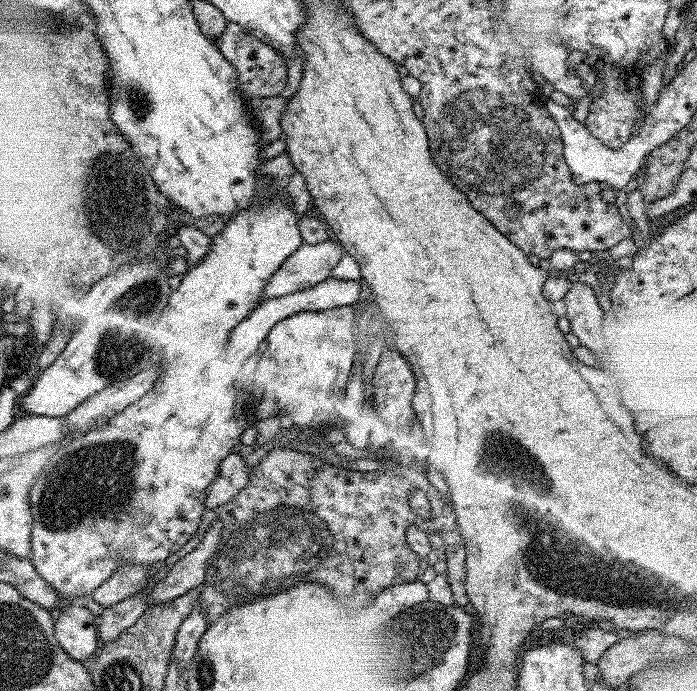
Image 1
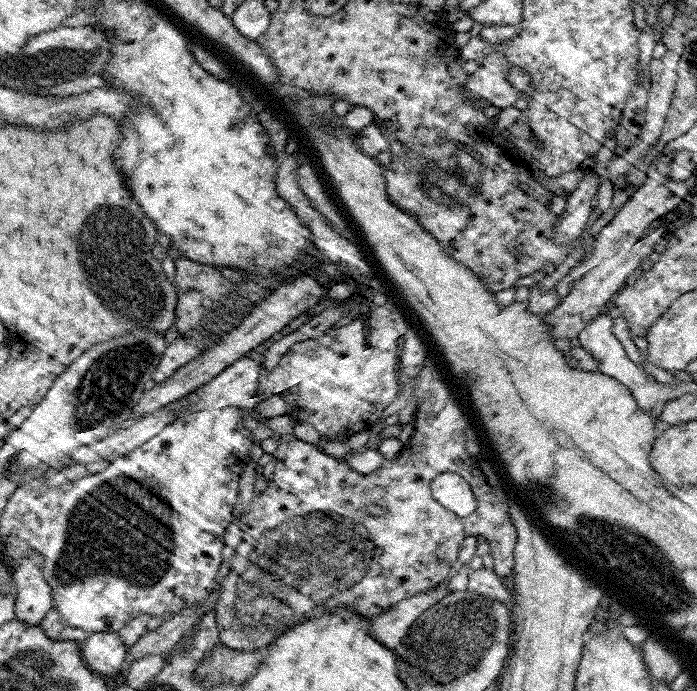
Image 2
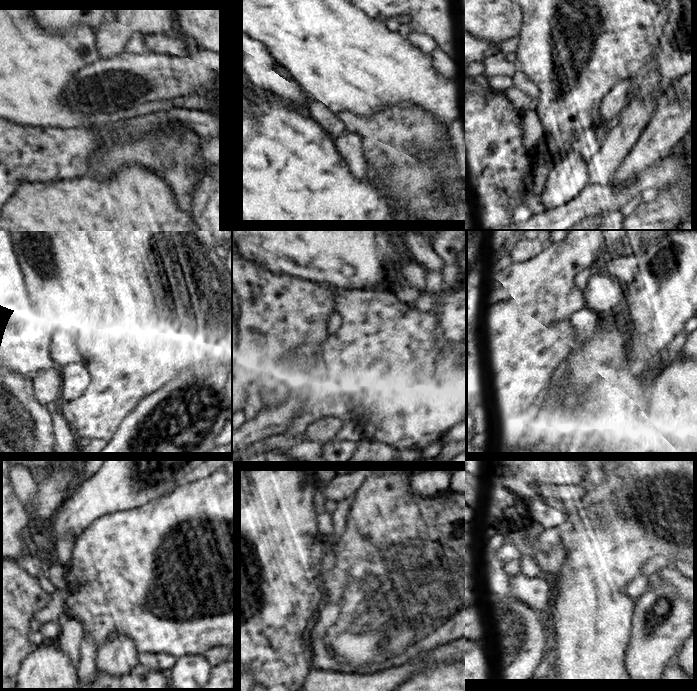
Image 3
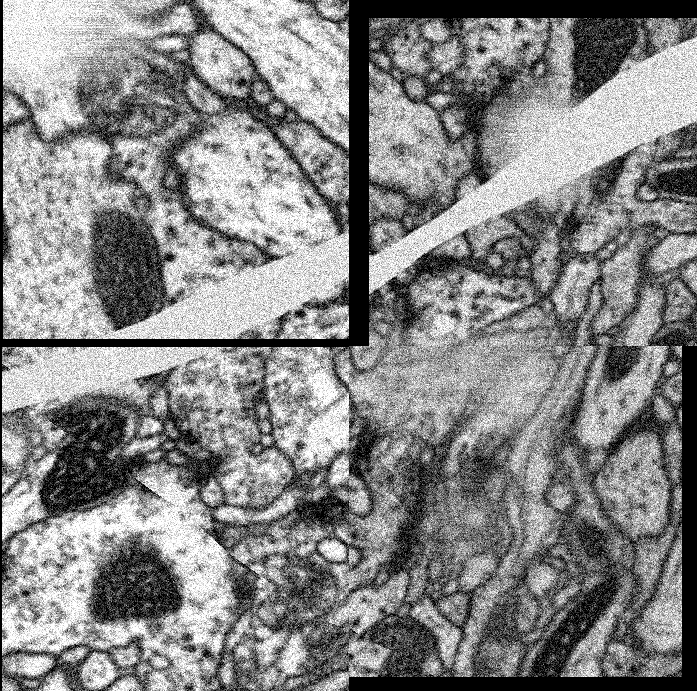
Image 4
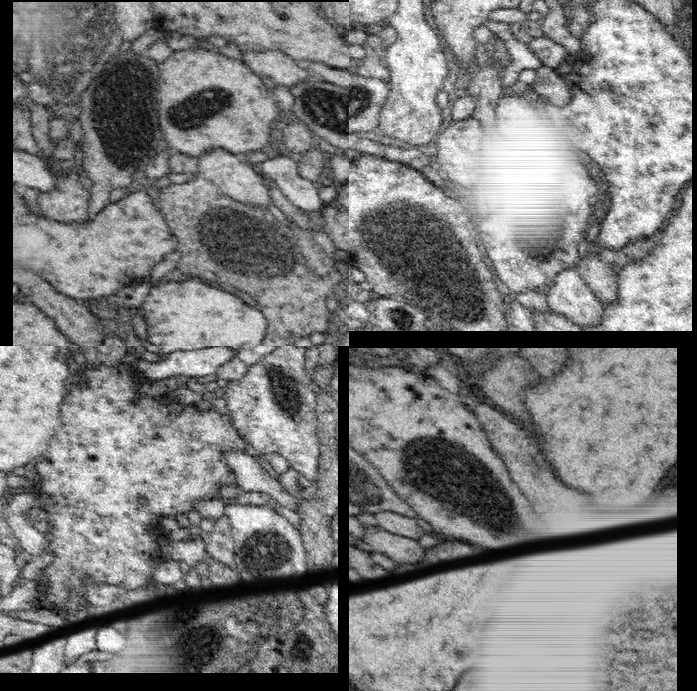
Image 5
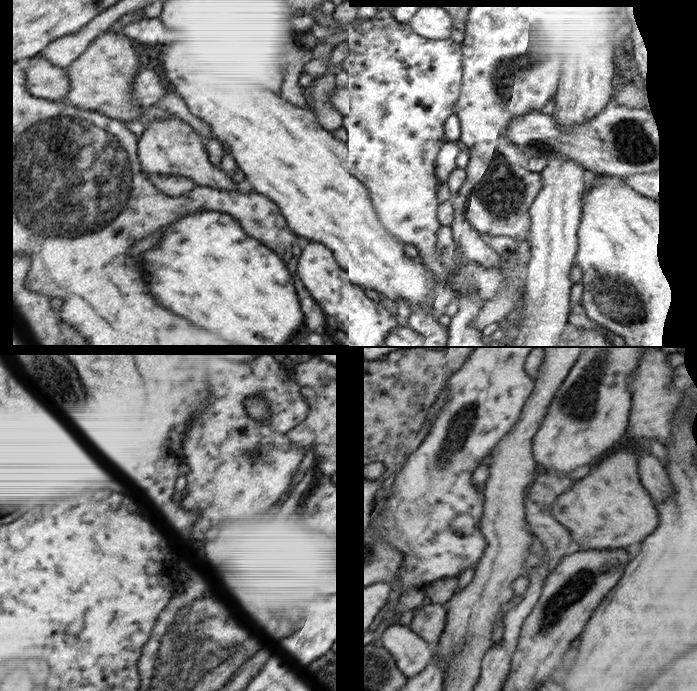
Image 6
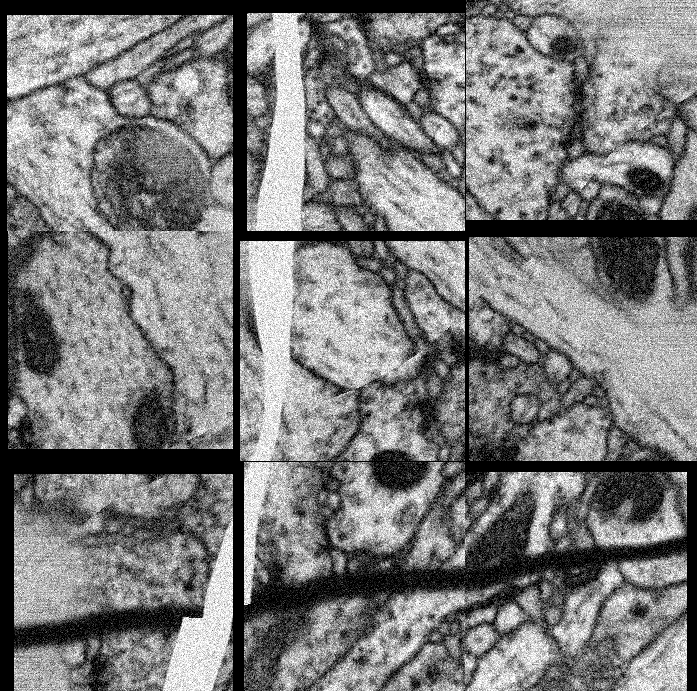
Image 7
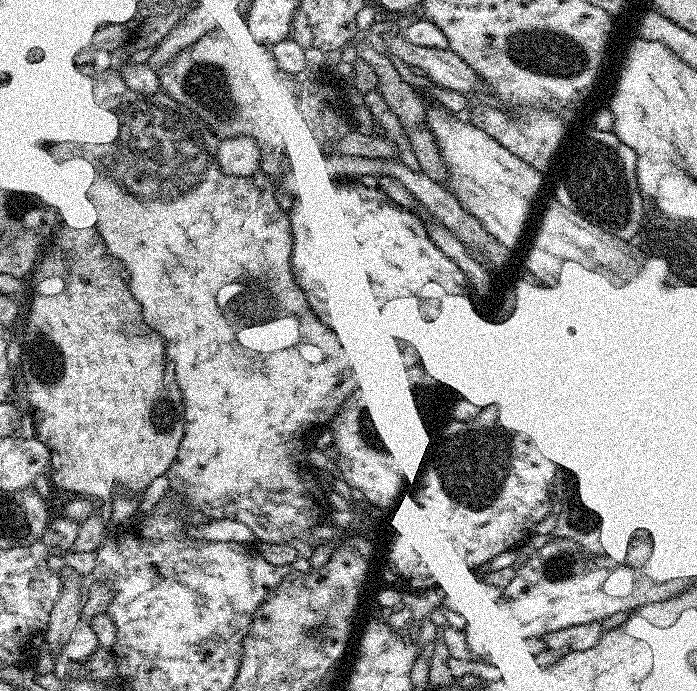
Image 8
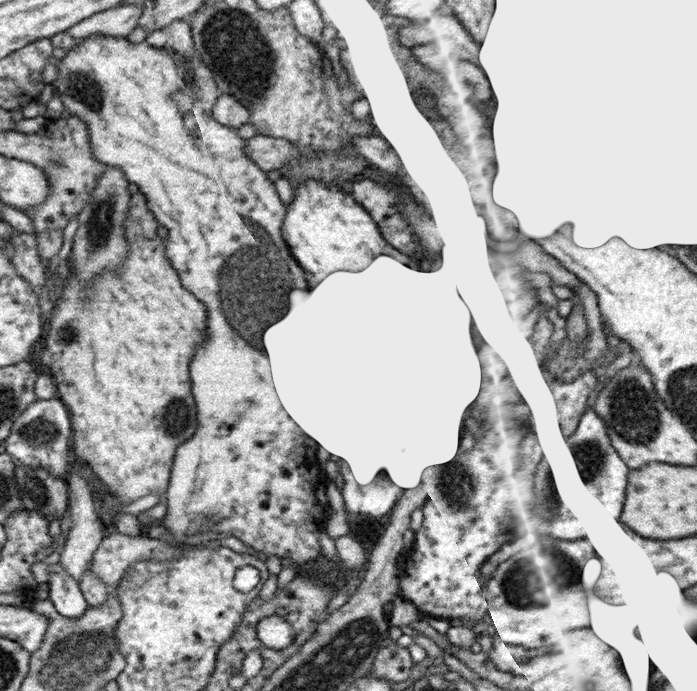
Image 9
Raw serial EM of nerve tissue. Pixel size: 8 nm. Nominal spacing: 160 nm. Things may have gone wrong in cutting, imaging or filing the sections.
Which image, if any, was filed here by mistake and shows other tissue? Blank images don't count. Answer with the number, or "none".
5

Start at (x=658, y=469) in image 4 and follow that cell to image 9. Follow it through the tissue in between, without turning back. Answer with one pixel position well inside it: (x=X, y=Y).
(x=664, y=502)

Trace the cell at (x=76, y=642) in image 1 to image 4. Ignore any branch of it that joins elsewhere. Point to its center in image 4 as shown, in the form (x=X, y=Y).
(x=96, y=673)

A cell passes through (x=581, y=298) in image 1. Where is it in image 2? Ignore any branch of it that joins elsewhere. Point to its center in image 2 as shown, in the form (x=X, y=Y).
(x=597, y=339)

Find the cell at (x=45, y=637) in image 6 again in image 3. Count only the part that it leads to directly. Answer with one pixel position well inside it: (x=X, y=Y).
(x=220, y=563)

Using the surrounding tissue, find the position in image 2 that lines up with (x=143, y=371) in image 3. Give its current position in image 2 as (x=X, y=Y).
(x=64, y=355)

